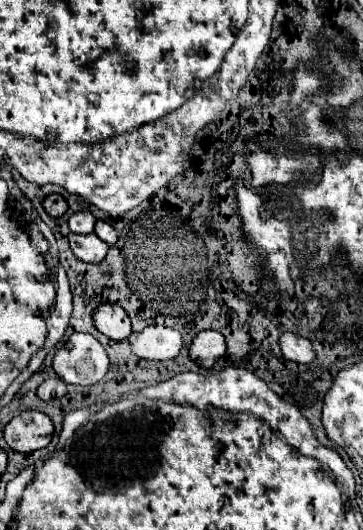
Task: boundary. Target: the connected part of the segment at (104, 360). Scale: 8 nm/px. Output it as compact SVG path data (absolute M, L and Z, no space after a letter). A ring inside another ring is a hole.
M71 334L53 358L53 370L67 384L95 384L109 370L109 358L103 344L91 334Z

